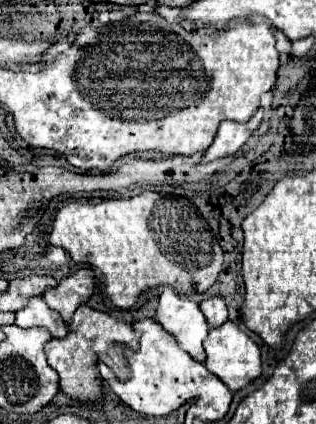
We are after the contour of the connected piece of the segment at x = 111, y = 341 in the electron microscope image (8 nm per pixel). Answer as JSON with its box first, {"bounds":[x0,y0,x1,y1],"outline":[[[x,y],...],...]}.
{"bounds":[45,306,139,400],"outline":[[[79,306],[73,314],[71,322],[67,324],[67,336],[61,340],[51,338],[49,344],[45,344],[45,352],[49,358],[51,368],[57,370],[61,378],[61,390],[69,394],[75,400],[97,400],[103,392],[99,386],[99,370],[97,360],[107,353],[107,350],[121,350],[119,342],[127,344],[129,348],[137,350],[139,336],[131,330],[131,326],[123,320],[115,320],[103,312],[91,310],[89,306]]]}

